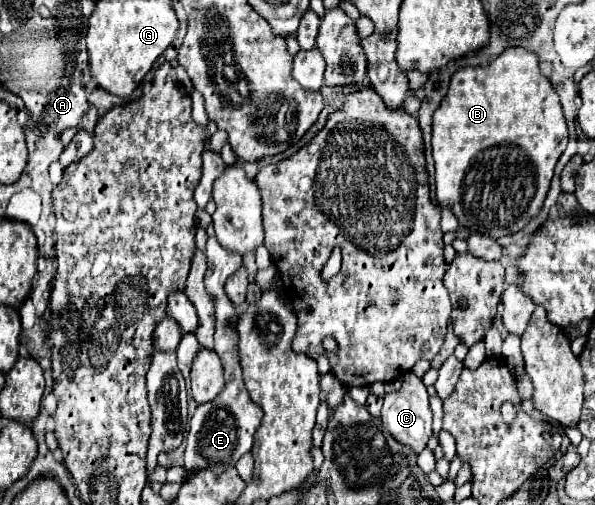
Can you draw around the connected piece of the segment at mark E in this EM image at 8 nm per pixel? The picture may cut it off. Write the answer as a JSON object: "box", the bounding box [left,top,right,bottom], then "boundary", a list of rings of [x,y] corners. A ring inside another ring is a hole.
{"box":[185,237,263,473],"boundary":[[[215,237],[207,241],[205,255],[207,255],[207,265],[209,265],[205,273],[205,289],[209,297],[213,299],[213,307],[215,307],[215,353],[219,355],[223,363],[225,387],[221,395],[217,395],[217,399],[205,405],[199,405],[193,413],[189,433],[187,433],[187,447],[185,447],[185,469],[189,473],[195,473],[199,469],[211,469],[211,471],[221,473],[227,467],[233,467],[245,453],[251,451],[253,433],[261,425],[261,415],[263,415],[261,407],[257,407],[253,401],[247,403],[247,389],[243,383],[243,371],[237,357],[237,327],[235,325],[237,325],[239,315],[223,291],[227,277],[233,275],[237,267],[243,265],[243,261],[239,255],[225,251],[217,243]]]}

